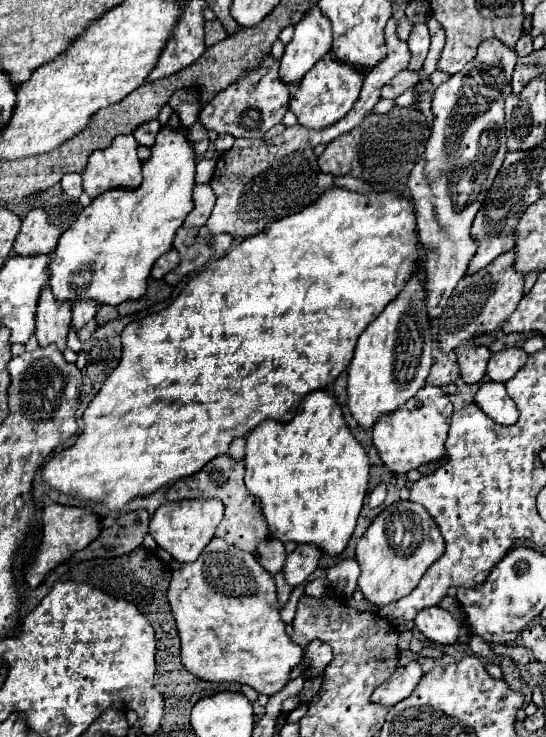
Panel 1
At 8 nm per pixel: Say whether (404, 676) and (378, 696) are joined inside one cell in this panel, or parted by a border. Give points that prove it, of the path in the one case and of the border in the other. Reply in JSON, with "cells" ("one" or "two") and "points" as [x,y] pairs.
{"cells":"one","points":[[404,688]]}

